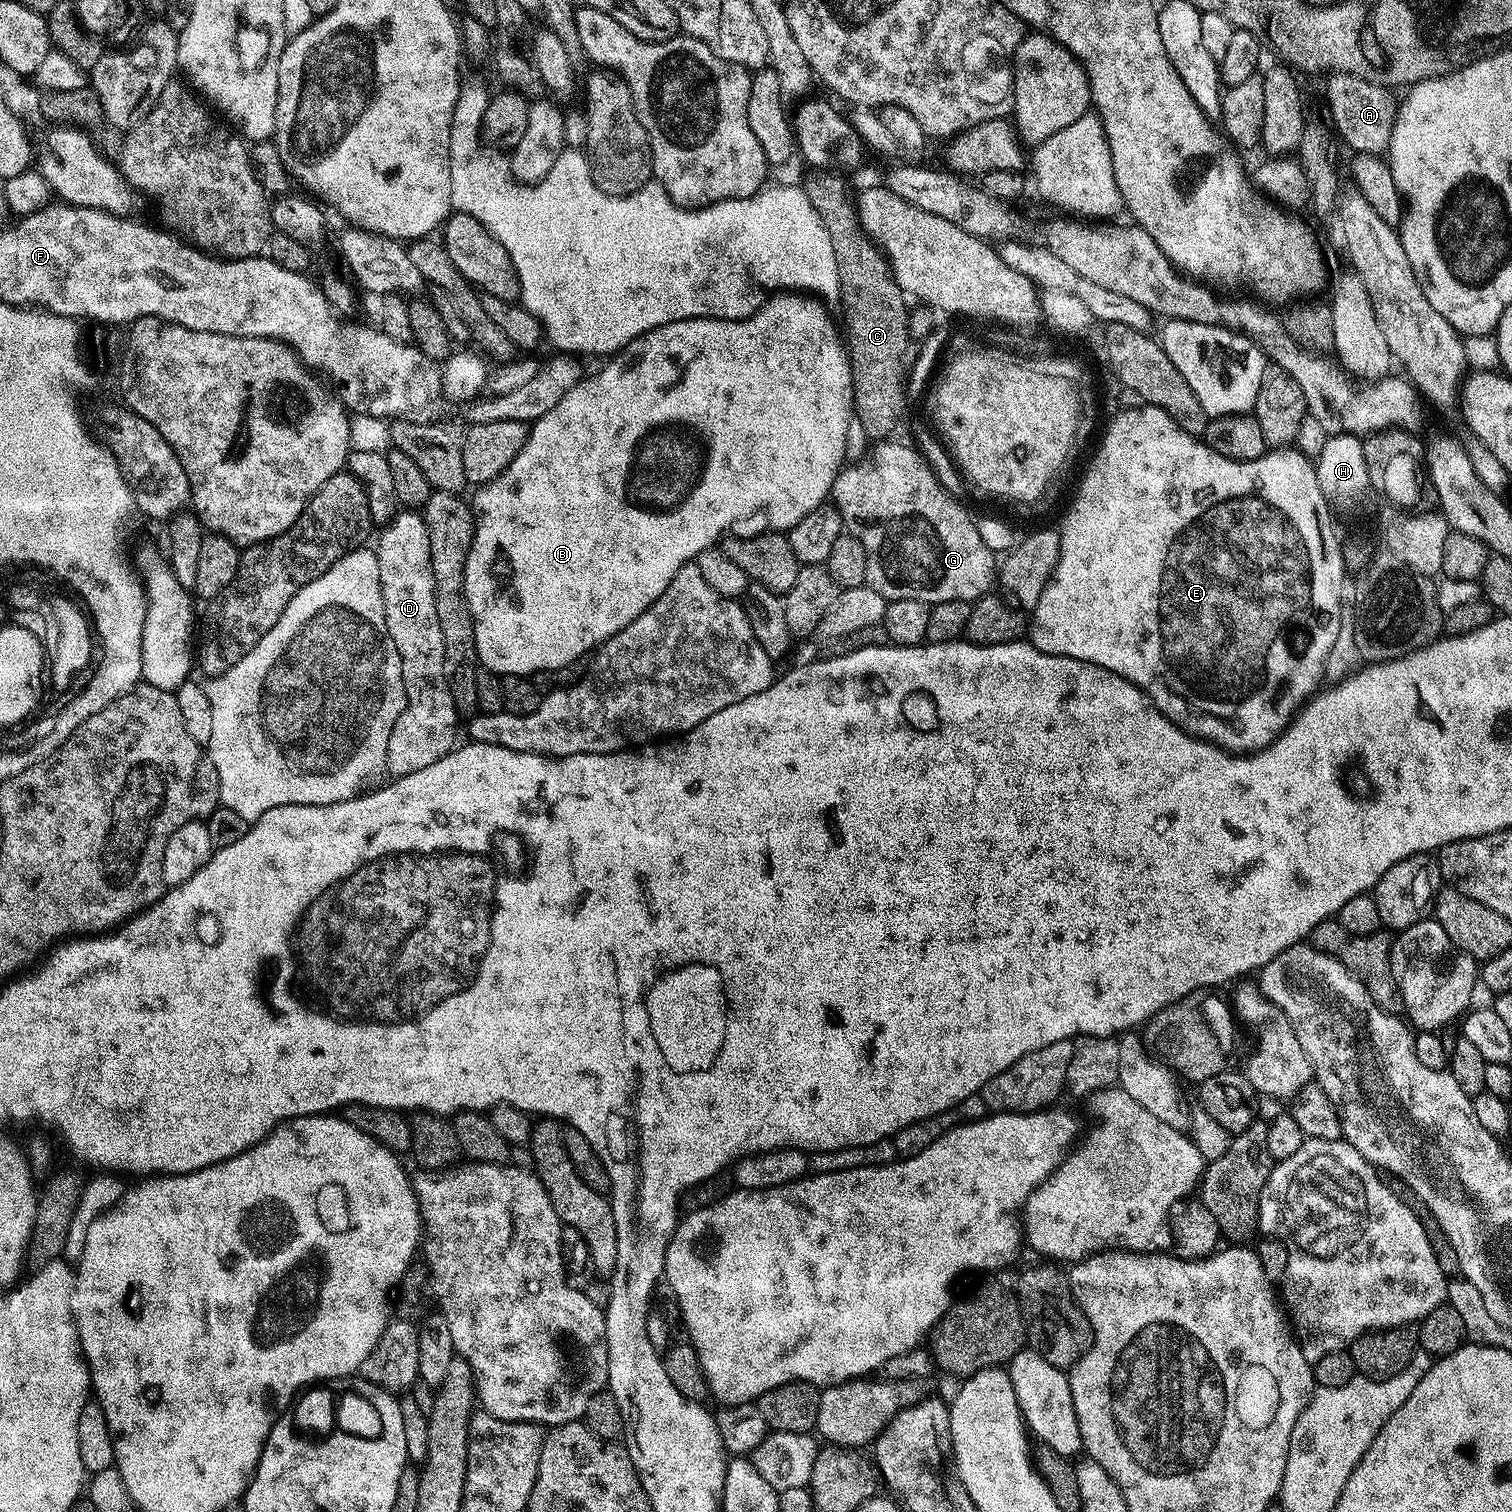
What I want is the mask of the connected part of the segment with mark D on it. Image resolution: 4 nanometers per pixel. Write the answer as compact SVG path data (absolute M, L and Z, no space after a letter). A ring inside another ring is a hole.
M400 510L379 532L380 541L374 544L374 551L380 571L384 621L402 662L402 682L406 690L404 713L394 722L388 743L387 771L398 777L431 766L457 747L458 713L446 668L444 672L442 626L438 626L430 534L424 517L416 510Z

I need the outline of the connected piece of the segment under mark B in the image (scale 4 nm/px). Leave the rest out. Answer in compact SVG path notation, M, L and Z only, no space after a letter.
M788 298L769 299L753 316L748 317L746 320L733 321L715 320L714 318L690 318L689 320L670 322L666 326L658 326L654 330L642 334L637 340L630 341L628 345L615 353L614 358L609 359L605 364L608 365L601 372L596 372L593 376L585 375L570 390L566 390L566 394L562 394L562 402L558 402L558 406L554 406L554 410L550 410L542 419L535 421L531 425L528 440L522 446L522 450L518 450L514 462L510 462L510 466L506 466L506 470L502 470L502 474L498 474L488 484L479 485L475 489L476 497L471 497L470 507L474 513L474 531L472 534L472 544L468 547L466 566L464 567L464 596L468 600L470 614L474 622L476 660L479 663L484 663L481 665L487 671L495 672L499 677L531 677L533 672L558 670L570 662L587 657L589 653L606 643L614 634L618 634L618 630L630 626L630 622L634 622L634 618L638 618L638 614L642 614L650 605L658 602L662 590L666 590L666 586L670 586L674 574L678 574L678 570L682 570L682 566L693 563L698 554L702 554L708 548L713 547L729 529L733 536L758 536L761 532L787 533L789 528L792 528L798 522L802 522L802 518L806 518L806 514L810 514L810 510L814 510L819 504L823 504L829 499L832 483L836 481L836 475L838 475L842 465L845 463L845 428L848 425L852 408L852 365L846 357L843 347L841 345L839 347L836 344L836 340L832 334L832 328L827 324L823 314L814 305L808 304L804 300L790 300Z

